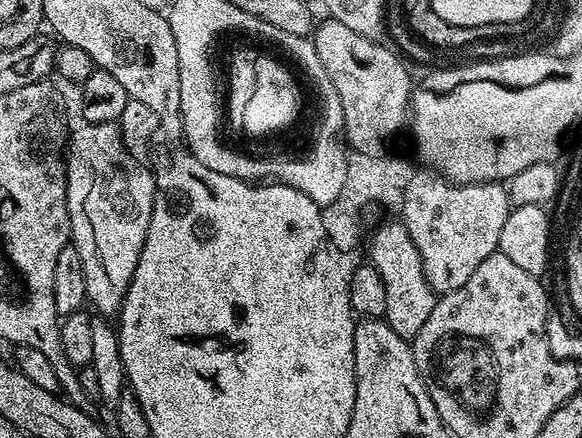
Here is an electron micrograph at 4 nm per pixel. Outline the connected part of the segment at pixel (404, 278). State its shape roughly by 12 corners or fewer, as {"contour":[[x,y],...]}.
{"contour":[[407,227],[374,231],[371,263],[387,290],[384,321],[404,341],[423,331],[438,294]]}

